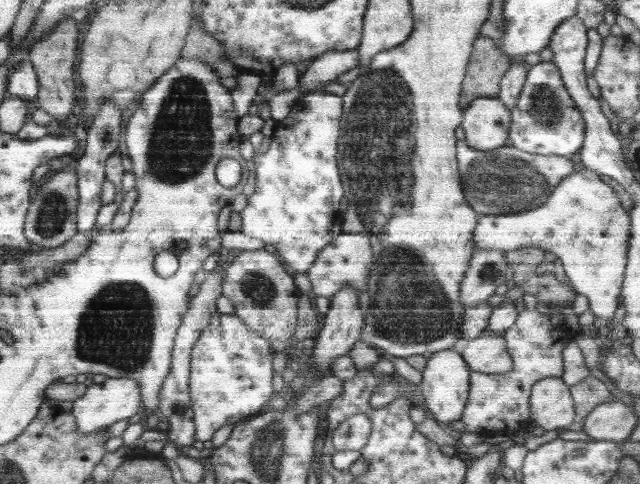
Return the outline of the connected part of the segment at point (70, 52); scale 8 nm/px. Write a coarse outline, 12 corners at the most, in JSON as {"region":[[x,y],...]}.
{"region":[[66,17],[33,44],[41,108],[76,108],[80,22]]}

